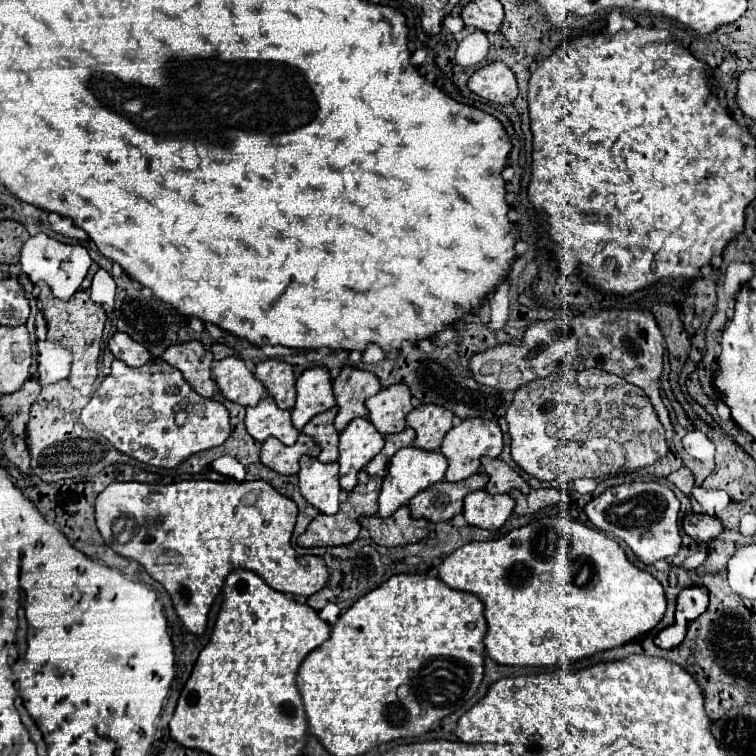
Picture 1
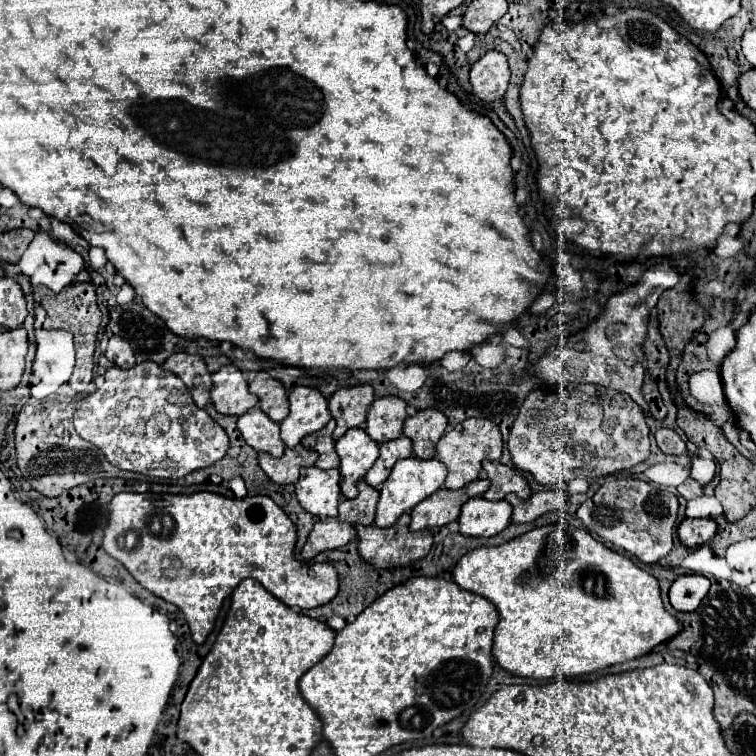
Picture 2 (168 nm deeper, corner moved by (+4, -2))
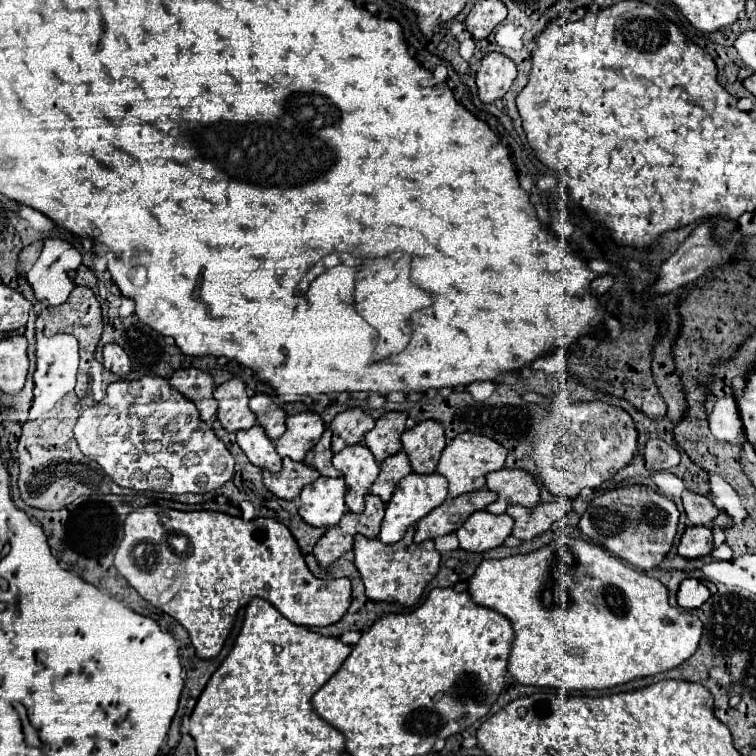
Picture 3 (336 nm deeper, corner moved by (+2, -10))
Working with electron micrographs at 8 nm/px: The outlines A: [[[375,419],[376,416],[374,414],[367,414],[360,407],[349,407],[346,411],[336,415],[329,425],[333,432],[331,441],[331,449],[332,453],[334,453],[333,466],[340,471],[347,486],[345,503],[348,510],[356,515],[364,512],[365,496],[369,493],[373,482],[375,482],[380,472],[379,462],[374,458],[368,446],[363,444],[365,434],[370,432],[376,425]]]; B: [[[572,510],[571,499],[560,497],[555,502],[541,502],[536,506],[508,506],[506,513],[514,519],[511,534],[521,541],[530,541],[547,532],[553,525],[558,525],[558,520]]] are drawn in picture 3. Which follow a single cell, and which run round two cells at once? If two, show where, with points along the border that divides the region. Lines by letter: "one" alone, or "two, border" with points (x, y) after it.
A: two, border (362, 443), (346, 445), (340, 451), (334, 453)
B: one

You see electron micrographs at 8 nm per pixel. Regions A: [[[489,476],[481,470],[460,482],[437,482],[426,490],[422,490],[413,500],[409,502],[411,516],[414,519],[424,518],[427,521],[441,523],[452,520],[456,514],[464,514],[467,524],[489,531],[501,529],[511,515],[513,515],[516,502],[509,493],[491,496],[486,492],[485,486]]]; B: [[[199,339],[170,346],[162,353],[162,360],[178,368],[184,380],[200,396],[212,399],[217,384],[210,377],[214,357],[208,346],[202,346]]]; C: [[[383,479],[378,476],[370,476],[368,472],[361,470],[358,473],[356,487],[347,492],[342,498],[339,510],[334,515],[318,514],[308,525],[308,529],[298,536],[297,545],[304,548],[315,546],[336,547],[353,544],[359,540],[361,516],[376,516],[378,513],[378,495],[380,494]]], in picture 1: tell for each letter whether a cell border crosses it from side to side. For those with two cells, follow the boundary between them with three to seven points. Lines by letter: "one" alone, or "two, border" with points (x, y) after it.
A: two, border (484, 489), (475, 489), (463, 499), (462, 513)
B: one
C: one

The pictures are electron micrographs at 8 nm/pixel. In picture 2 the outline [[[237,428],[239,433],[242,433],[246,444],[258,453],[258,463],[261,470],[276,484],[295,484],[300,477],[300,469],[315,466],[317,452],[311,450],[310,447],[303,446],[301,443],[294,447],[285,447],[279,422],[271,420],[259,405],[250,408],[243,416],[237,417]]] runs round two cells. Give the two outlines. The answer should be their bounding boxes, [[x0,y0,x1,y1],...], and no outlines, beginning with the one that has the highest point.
[[237,405,285,458],[258,443,317,484]]

